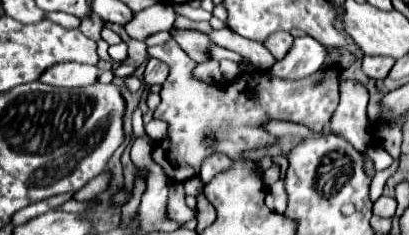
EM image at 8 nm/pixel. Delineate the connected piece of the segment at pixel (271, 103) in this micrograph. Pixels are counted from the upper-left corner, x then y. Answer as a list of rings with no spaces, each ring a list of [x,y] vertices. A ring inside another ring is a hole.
[[[169,40],[161,46],[147,48],[149,56],[163,62],[173,62],[169,78],[161,86],[161,104],[153,112],[153,118],[167,122],[167,136],[161,140],[163,148],[153,148],[151,158],[167,174],[167,164],[171,164],[171,180],[185,182],[199,174],[205,158],[213,154],[225,154],[233,162],[243,160],[245,150],[269,148],[279,142],[277,136],[263,130],[263,124],[271,120],[295,122],[311,128],[313,132],[323,132],[339,104],[339,66],[323,66],[311,78],[301,78],[299,82],[287,82],[285,78],[275,78],[267,72],[243,72],[237,80],[229,82],[223,90],[219,84],[207,84],[193,76],[197,62],[191,62],[183,48]],[[323,76],[321,82],[317,78]],[[163,158],[163,160],[161,160]]]

